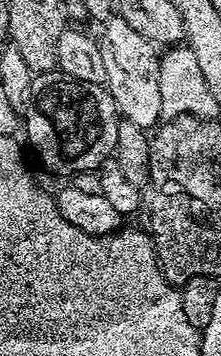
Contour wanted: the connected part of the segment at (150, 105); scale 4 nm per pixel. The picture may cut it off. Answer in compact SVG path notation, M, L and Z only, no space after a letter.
M119 16L103 23L98 46L106 70L106 87L125 121L143 130L152 130L161 123L162 96L160 94L161 55L159 49L144 35Z

